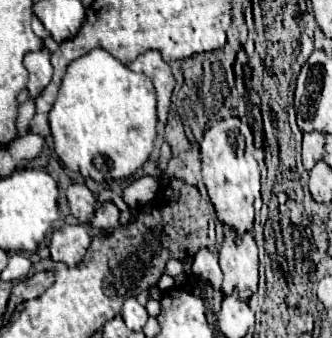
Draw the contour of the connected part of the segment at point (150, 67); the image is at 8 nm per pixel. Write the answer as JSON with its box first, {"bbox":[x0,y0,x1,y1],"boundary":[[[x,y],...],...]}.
{"bbox":[128,50,174,125],"boundary":[[[150,50],[140,55],[136,61],[128,65],[128,69],[136,73],[144,73],[152,79],[156,95],[158,95],[158,123],[166,125],[166,115],[170,111],[170,97],[174,89],[174,77],[170,65],[160,59],[160,52]]]}

